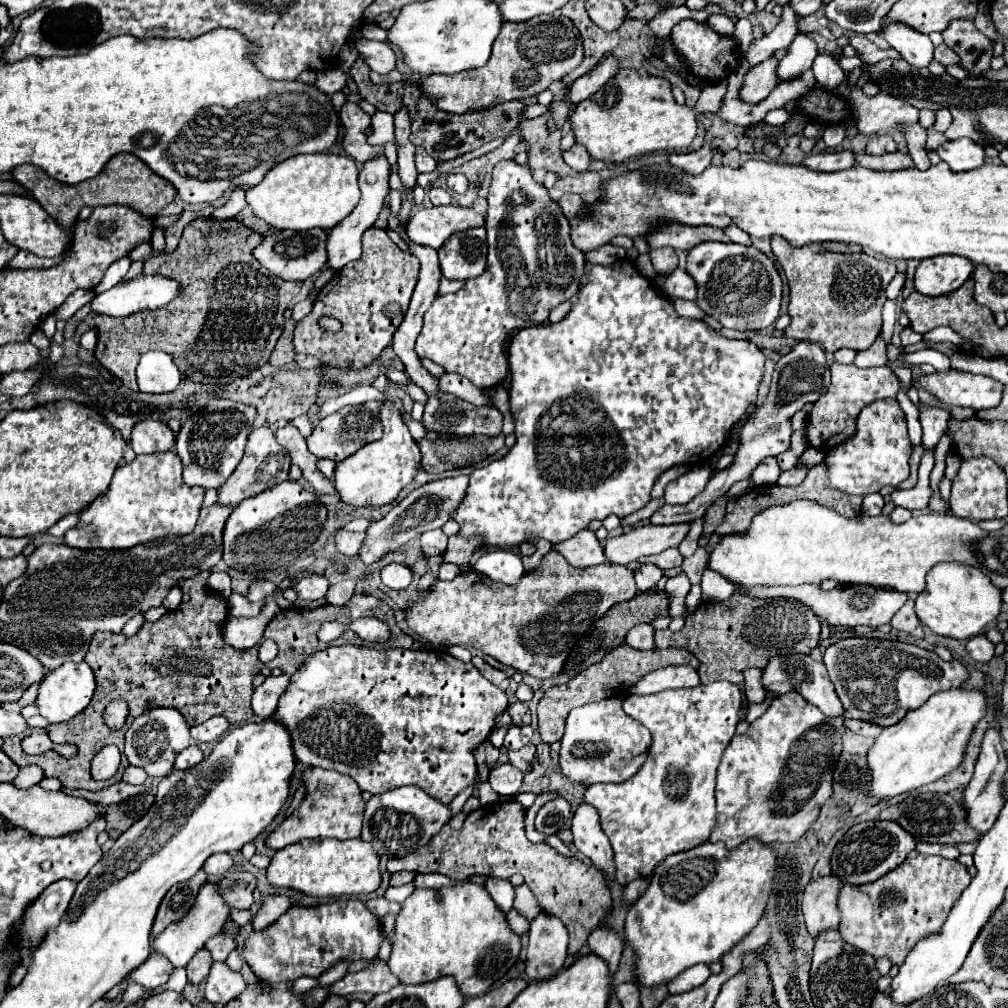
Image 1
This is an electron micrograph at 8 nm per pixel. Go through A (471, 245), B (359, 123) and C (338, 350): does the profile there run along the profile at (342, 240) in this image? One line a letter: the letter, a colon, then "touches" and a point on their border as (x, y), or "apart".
A: apart
B: touches (373, 157)
C: touches (361, 250)

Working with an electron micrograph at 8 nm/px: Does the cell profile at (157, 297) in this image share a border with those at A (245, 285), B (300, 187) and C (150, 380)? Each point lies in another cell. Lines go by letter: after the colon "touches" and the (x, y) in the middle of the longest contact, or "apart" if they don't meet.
A: touches (150, 309)
B: apart
C: apart

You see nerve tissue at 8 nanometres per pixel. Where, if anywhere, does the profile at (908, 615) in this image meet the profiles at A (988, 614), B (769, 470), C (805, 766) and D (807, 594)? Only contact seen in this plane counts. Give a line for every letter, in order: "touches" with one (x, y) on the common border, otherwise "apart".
A: touches (915, 611)
B: apart
C: apart
D: touches (899, 609)

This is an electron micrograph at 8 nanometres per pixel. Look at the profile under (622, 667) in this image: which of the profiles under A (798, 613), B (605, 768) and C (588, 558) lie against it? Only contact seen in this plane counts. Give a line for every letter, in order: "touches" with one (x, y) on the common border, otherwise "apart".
A: touches (685, 649)
B: touches (582, 705)
C: apart

